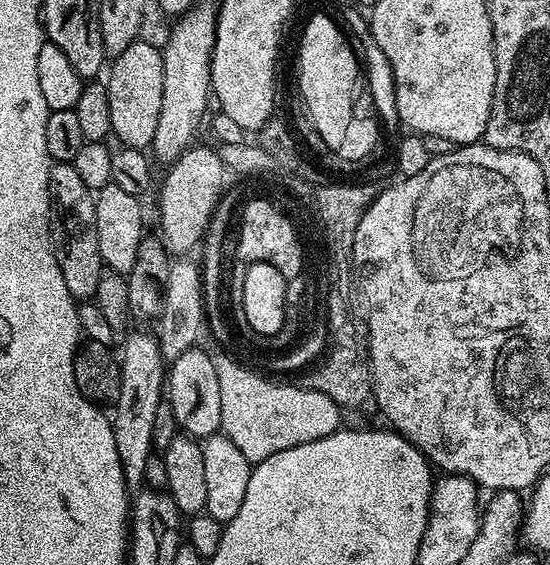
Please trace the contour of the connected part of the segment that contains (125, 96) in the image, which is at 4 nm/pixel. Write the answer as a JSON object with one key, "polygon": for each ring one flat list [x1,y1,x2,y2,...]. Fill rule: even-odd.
{"polygon":[[146,38,134,40,121,55,110,61,106,76,109,118,114,139,119,139,118,143,124,148,150,149,153,134,157,134,157,118,161,114,162,51,158,47,154,48]]}

